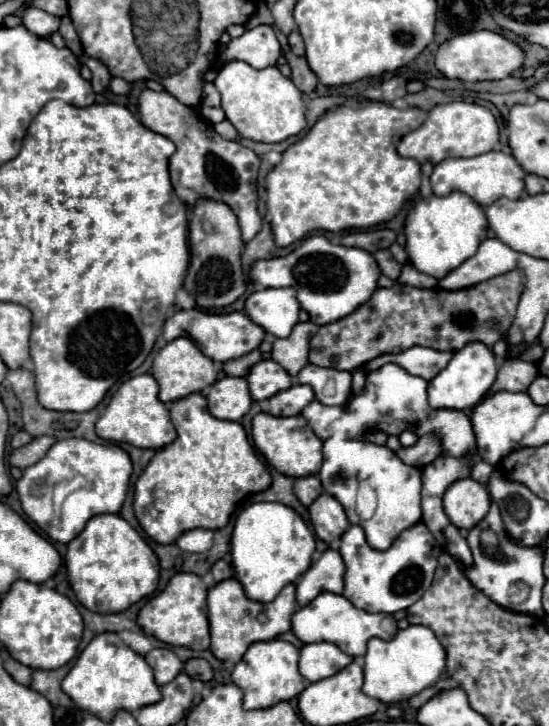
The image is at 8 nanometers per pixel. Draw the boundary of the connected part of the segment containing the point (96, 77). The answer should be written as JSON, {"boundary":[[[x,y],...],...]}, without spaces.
{"boundary":[[[86,58],[88,62],[86,62],[86,66],[92,70],[92,88],[96,90],[96,92],[104,92],[104,90],[108,90],[108,84],[110,84],[110,72],[106,70],[106,66],[102,64],[102,62],[98,62],[98,60],[94,60],[94,58]]]}

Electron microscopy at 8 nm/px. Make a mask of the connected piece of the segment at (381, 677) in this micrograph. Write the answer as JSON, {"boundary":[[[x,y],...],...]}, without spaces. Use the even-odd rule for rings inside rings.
{"boundary":[[[408,626],[400,630],[392,640],[372,638],[364,656],[364,694],[384,704],[396,704],[410,700],[428,686],[434,686],[446,670],[446,652],[436,634],[426,626]]]}

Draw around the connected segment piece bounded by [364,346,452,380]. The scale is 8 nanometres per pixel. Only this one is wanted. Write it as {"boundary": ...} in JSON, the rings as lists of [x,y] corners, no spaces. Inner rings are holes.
{"boundary":[[[414,346],[402,354],[384,354],[384,356],[370,360],[364,366],[364,372],[368,374],[368,372],[378,370],[380,366],[392,362],[392,364],[398,364],[400,368],[408,370],[408,374],[416,374],[424,380],[432,380],[442,368],[446,368],[450,358],[452,358],[452,352],[440,352],[440,350],[432,350],[432,348],[424,348],[424,346]]]}

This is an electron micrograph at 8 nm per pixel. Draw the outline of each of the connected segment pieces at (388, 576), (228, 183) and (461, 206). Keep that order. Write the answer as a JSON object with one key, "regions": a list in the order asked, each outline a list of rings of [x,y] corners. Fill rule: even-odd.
{"regions":[[[[418,522],[404,530],[386,552],[370,548],[364,530],[360,526],[350,526],[350,530],[346,530],[346,534],[340,538],[340,554],[346,564],[344,596],[356,608],[366,612],[394,614],[412,606],[424,594],[424,590],[428,590],[442,548],[438,546],[432,532],[422,522]]],[[[144,90],[138,98],[138,112],[144,126],[148,126],[152,132],[170,138],[176,144],[176,152],[170,158],[170,178],[178,198],[190,206],[194,206],[198,200],[224,202],[226,206],[232,208],[232,212],[238,218],[242,240],[244,242],[252,240],[262,228],[262,220],[256,208],[258,206],[256,178],[258,178],[260,158],[256,156],[254,164],[254,152],[250,148],[220,138],[212,128],[212,124],[208,124],[198,110],[184,106],[166,90],[162,92]],[[252,184],[254,184],[254,202],[252,202]]],[[[452,192],[448,196],[418,198],[406,218],[406,252],[410,262],[424,274],[444,278],[462,262],[476,254],[480,242],[486,240],[484,210],[466,194]]]]}

